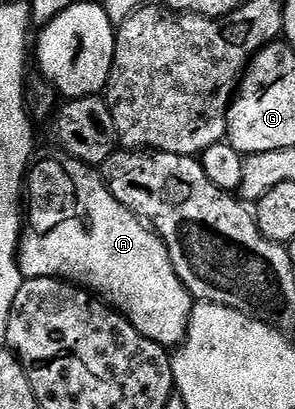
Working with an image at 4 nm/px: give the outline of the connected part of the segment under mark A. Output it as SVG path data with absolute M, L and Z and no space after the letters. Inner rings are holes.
M66 153L58 154L53 156L52 159L41 160L39 164L36 162L28 170L25 180L25 191L27 194L25 199L25 234L19 240L19 268L23 278L62 279L75 284L77 287L82 287L90 291L92 295L102 299L104 303L114 307L119 314L124 315L142 335L149 337L149 341L153 341L157 345L168 349L178 348L185 336L187 336L187 330L191 321L193 296L187 292L187 286L183 284L181 277L177 277L167 246L163 244L163 240L155 234L154 230L144 220L132 213L125 205L121 205L121 201L117 201L117 197L113 197L113 193L107 188L106 183L103 182L102 174L94 166L87 166Z

